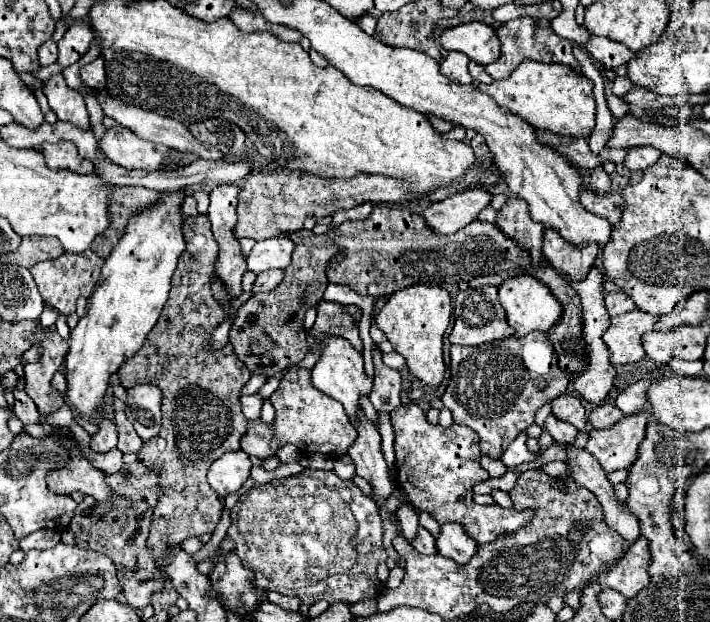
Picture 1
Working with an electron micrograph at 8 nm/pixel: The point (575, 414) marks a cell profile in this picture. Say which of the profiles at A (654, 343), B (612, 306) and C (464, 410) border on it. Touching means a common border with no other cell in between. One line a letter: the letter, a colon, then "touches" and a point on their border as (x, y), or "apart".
A: apart
B: apart
C: touches (557, 397)

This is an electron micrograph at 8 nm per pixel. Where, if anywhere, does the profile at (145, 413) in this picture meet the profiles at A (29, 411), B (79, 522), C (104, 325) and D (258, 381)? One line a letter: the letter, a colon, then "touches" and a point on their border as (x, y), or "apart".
A: apart
B: apart
C: apart
D: apart

